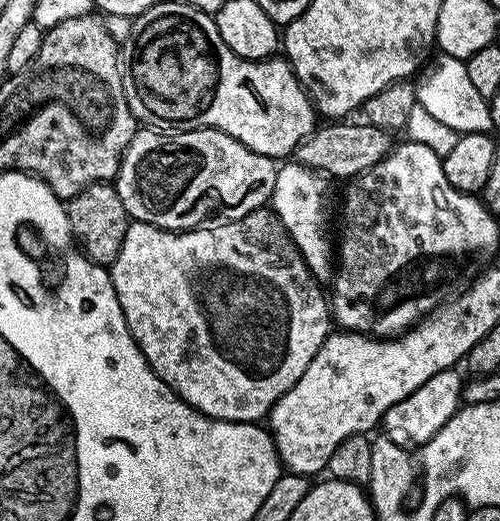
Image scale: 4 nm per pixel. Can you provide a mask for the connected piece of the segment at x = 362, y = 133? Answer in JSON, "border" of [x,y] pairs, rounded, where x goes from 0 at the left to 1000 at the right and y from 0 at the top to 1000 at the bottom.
{"border":[[[694,236],[646,238],[630,246],[602,273],[598,284],[590,288],[586,301],[596,315],[608,317],[614,324],[626,324],[640,336],[652,336],[656,342],[694,340],[692,344],[708,344],[720,340],[724,332],[738,328],[738,321],[754,321],[754,313],[762,313],[762,305],[770,305],[786,284],[784,257],[762,244],[746,244],[732,236],[716,236],[718,240],[686,240]]]}

